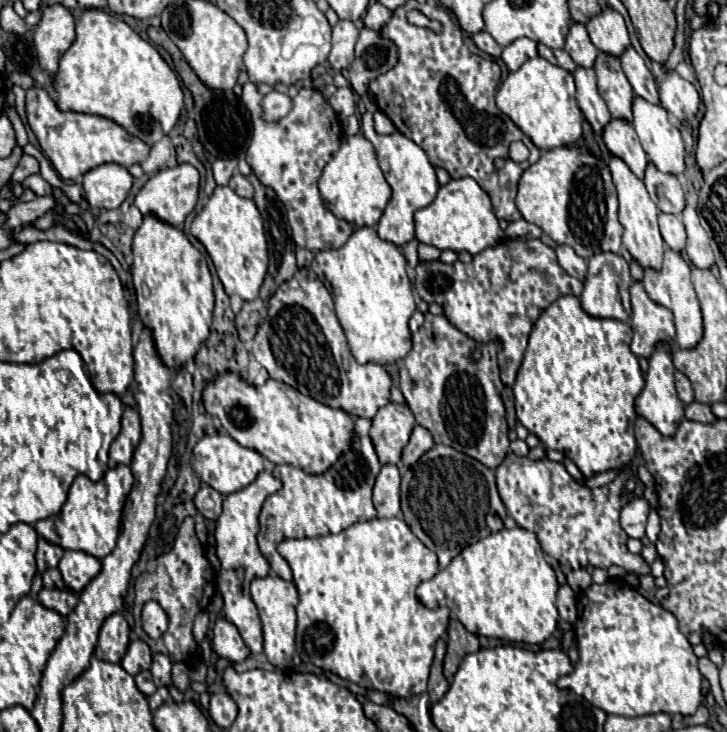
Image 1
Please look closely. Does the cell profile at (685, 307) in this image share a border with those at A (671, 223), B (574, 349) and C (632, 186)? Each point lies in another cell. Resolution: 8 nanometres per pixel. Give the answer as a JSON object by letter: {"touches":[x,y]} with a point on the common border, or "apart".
{"A":{"touches":[673,249]},"B":"apart","C":{"touches":[660,261]}}

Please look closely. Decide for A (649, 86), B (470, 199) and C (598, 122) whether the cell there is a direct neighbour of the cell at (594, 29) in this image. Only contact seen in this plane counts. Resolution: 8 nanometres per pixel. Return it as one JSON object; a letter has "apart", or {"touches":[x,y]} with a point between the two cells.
{"A":{"touches":[624,50]},"B":"apart","C":"apart"}

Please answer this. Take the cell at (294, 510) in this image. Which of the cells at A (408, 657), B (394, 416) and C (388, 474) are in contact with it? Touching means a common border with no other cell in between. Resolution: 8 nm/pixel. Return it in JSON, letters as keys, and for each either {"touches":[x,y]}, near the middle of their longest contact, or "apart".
{"A":{"touches":[313,537]},"B":{"touches":[373,445]},"C":{"touches":[372,493]}}

